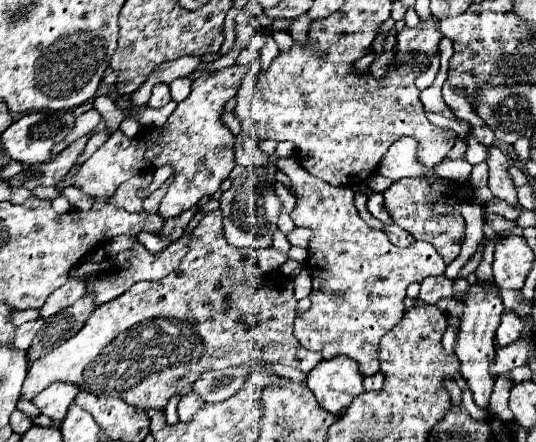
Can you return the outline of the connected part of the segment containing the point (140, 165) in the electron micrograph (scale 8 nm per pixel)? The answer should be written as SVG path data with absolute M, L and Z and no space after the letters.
M235 64L213 72L211 76L193 80L191 94L177 104L167 124L154 127L143 136L129 140L121 134L121 130L115 130L113 136L87 162L83 162L71 180L73 186L79 186L89 196L111 196L121 182L129 180L129 176L145 172L145 166L153 170L169 162L173 164L175 178L161 200L161 216L179 216L183 210L193 208L203 196L215 194L235 166L235 136L219 120L219 114L223 113L226 102L238 93L248 69L246 65Z

